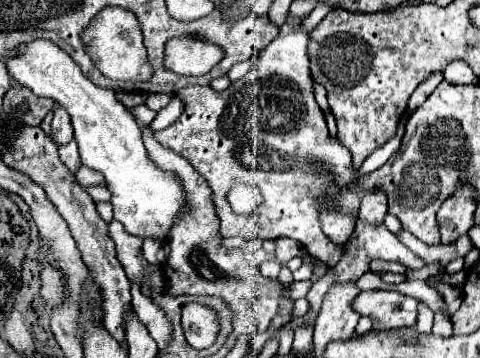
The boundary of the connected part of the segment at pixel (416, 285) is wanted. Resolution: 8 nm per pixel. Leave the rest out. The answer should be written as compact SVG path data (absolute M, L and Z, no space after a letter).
M402 281L398 285L392 285L394 291L398 293L404 293L404 295L410 295L410 297L416 297L416 299L422 299L424 303L428 303L428 307L432 311L438 311L438 309L446 309L446 303L442 299L438 299L436 291L432 291L426 281Z

